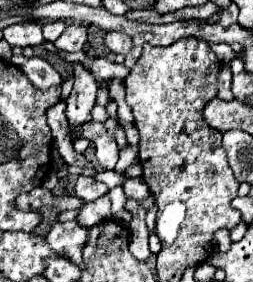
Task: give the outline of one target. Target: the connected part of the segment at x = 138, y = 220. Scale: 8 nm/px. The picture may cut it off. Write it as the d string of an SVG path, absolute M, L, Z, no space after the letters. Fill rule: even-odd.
M126 201L126 209L132 213L130 221L130 253L138 261L148 261L150 249L148 249L148 229L144 223L144 207L138 207L134 201Z

